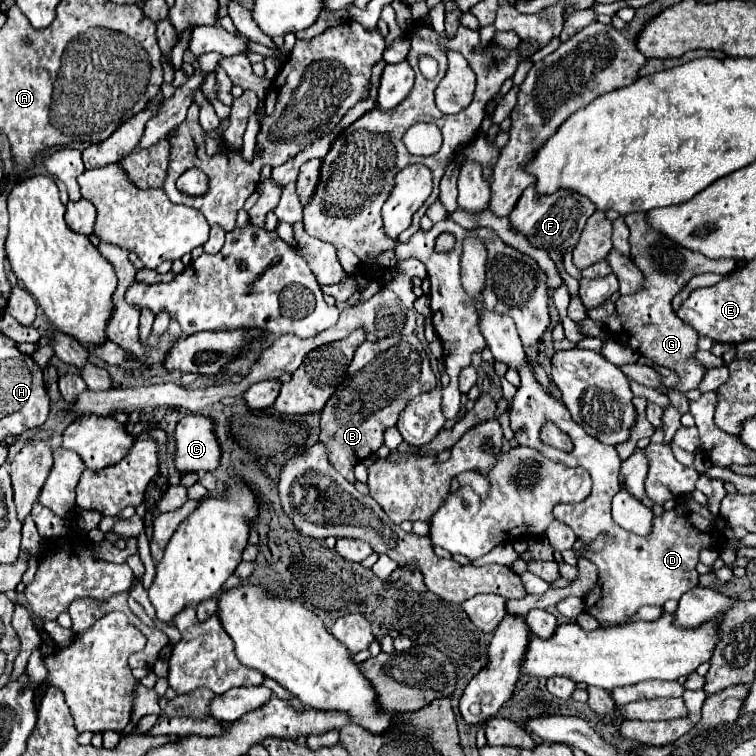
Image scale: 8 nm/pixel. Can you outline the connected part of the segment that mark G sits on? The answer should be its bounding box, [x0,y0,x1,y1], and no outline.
[604,213,736,393]

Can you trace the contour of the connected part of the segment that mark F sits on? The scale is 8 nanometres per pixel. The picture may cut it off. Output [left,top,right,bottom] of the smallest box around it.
[508,185,596,251]

